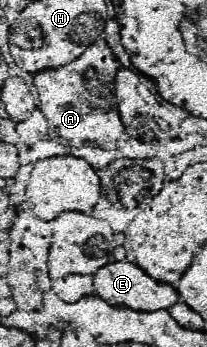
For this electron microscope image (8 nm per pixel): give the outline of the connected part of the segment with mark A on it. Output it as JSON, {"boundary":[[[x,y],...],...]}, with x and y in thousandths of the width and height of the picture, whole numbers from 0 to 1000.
{"boundary":[[[498,118],[440,124],[391,164],[314,193],[208,199],[159,216],[188,314],[237,349],[237,401],[324,429],[391,429],[411,418],[459,429],[565,429],[614,406],[604,366],[556,308],[556,164]]]}

